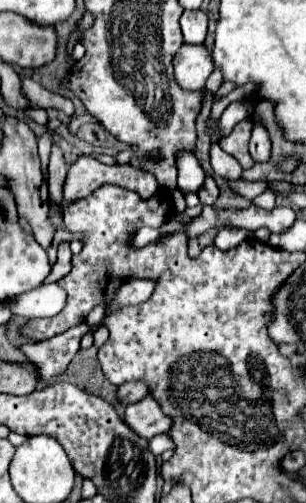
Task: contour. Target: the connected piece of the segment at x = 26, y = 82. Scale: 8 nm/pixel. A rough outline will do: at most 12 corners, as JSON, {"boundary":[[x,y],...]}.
{"boundary":[[19,75],[21,95],[31,109],[57,107],[73,115],[71,99],[47,91]]}

